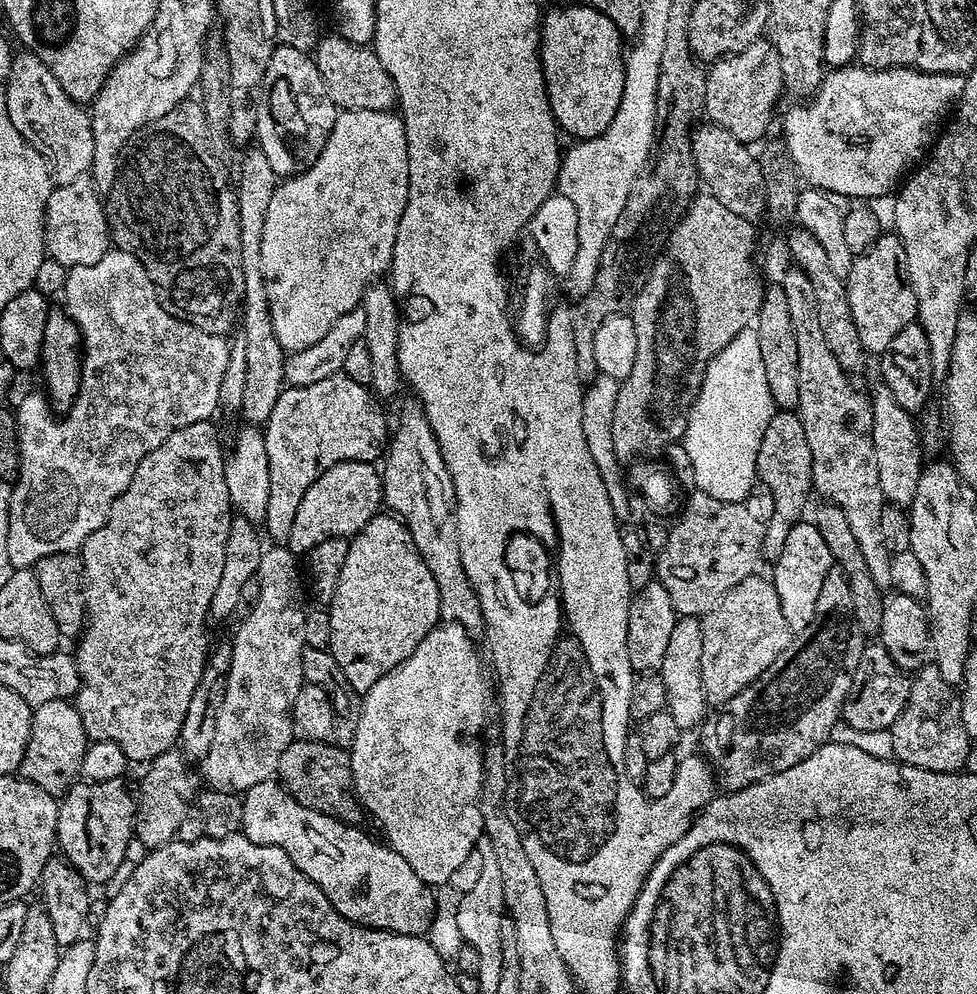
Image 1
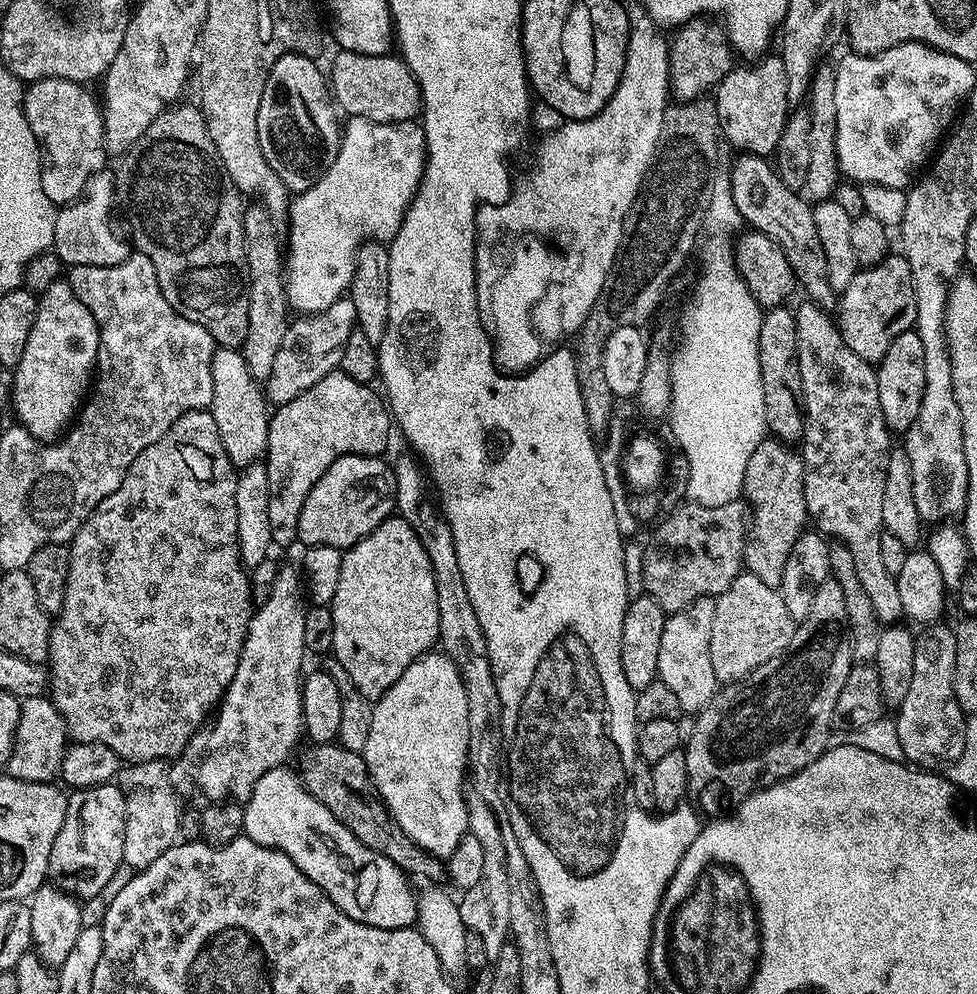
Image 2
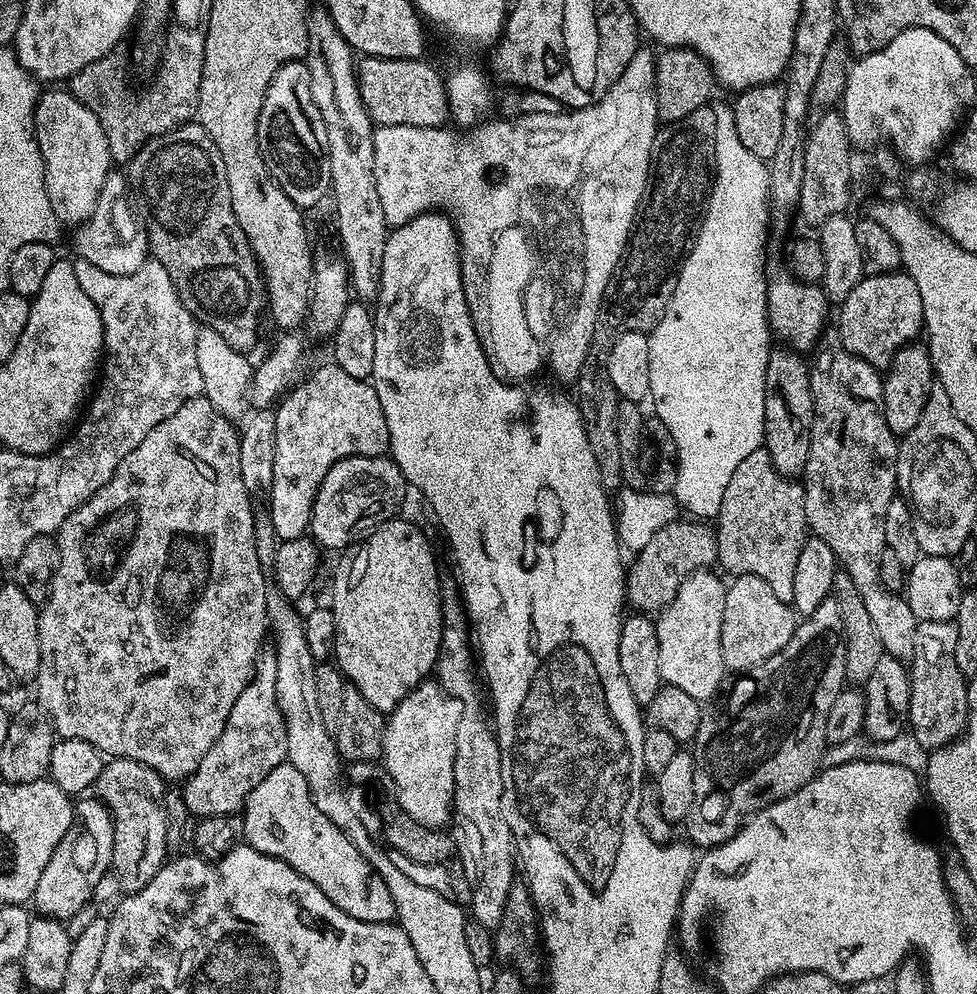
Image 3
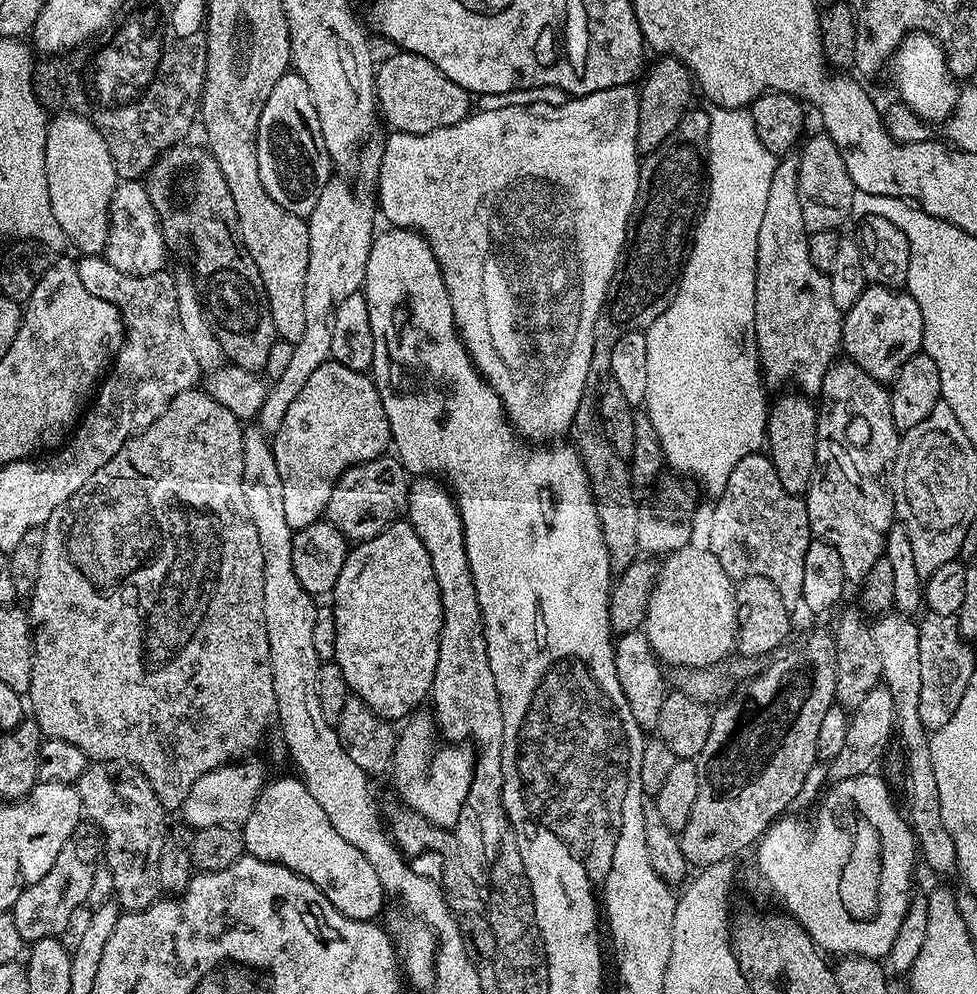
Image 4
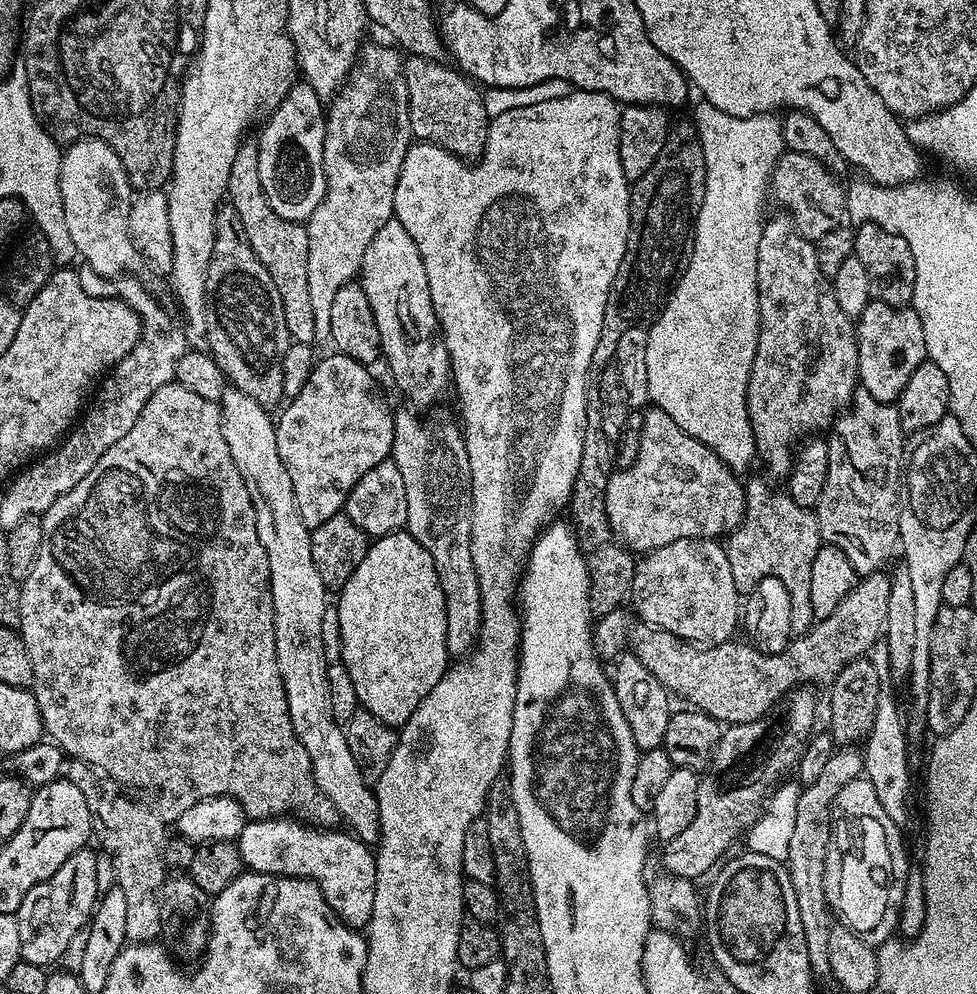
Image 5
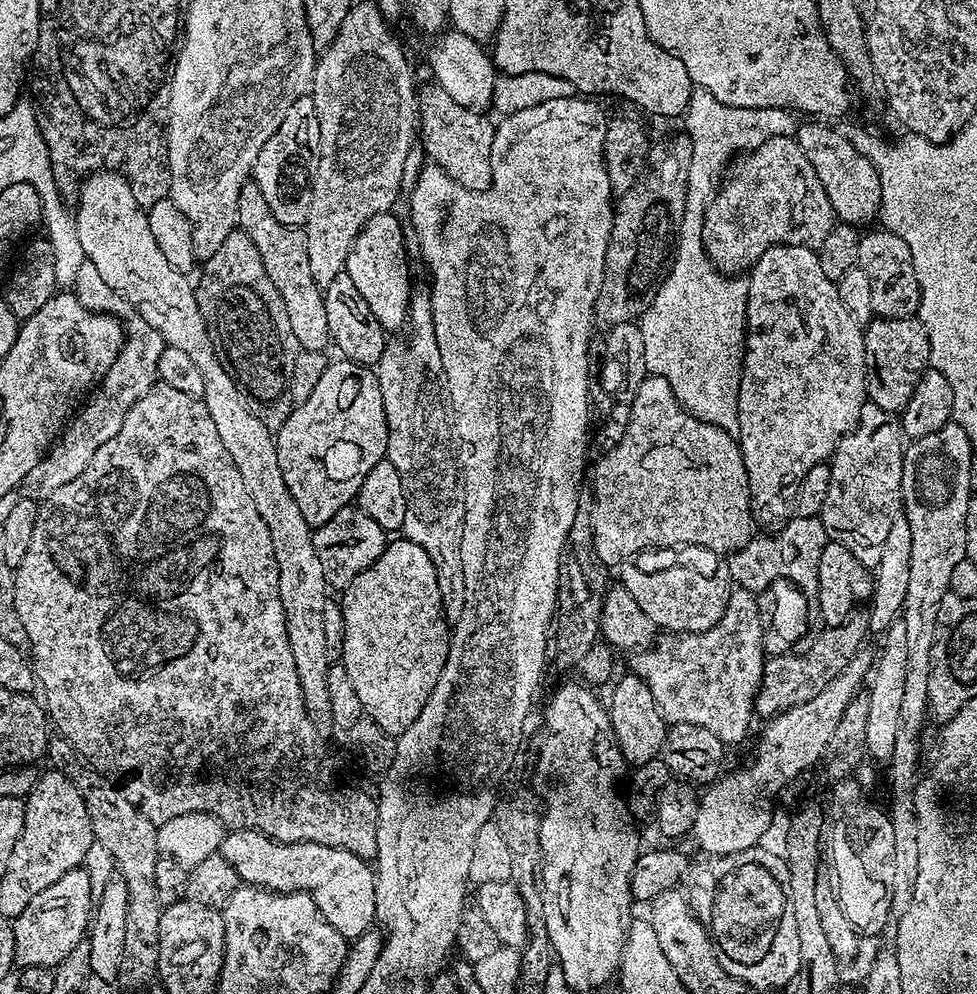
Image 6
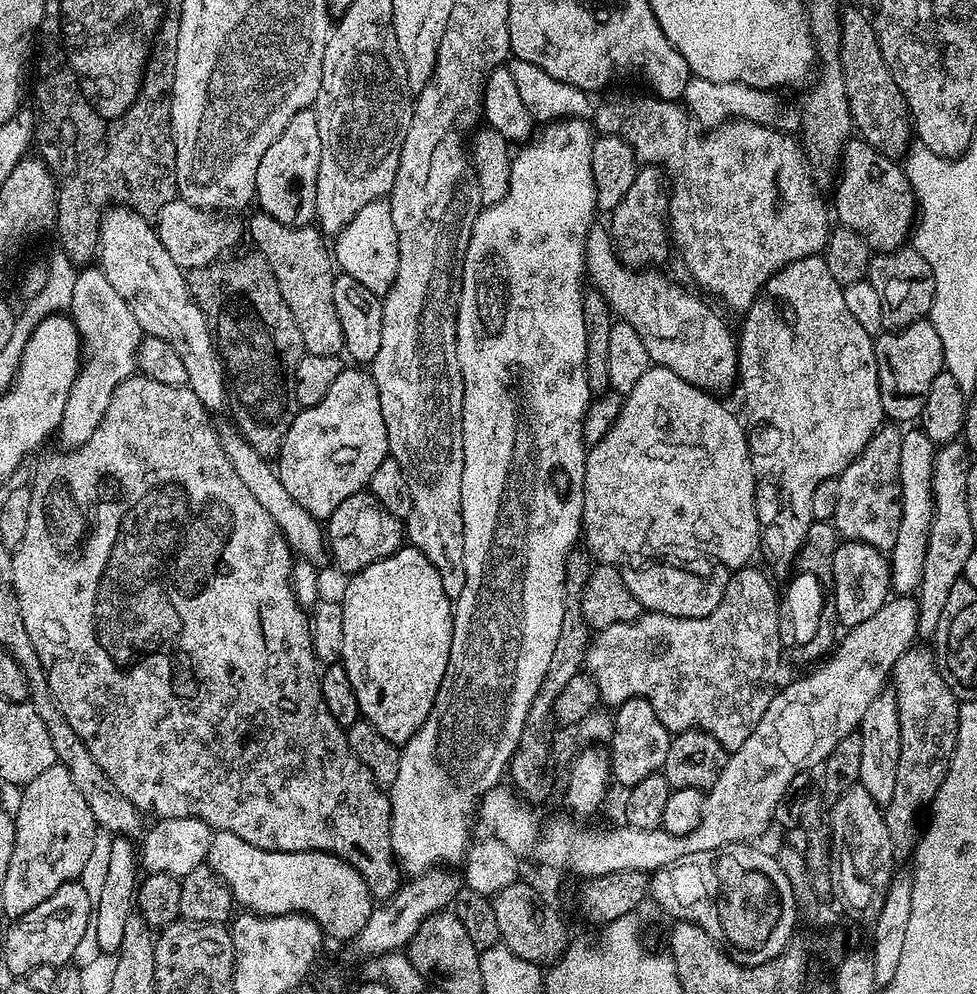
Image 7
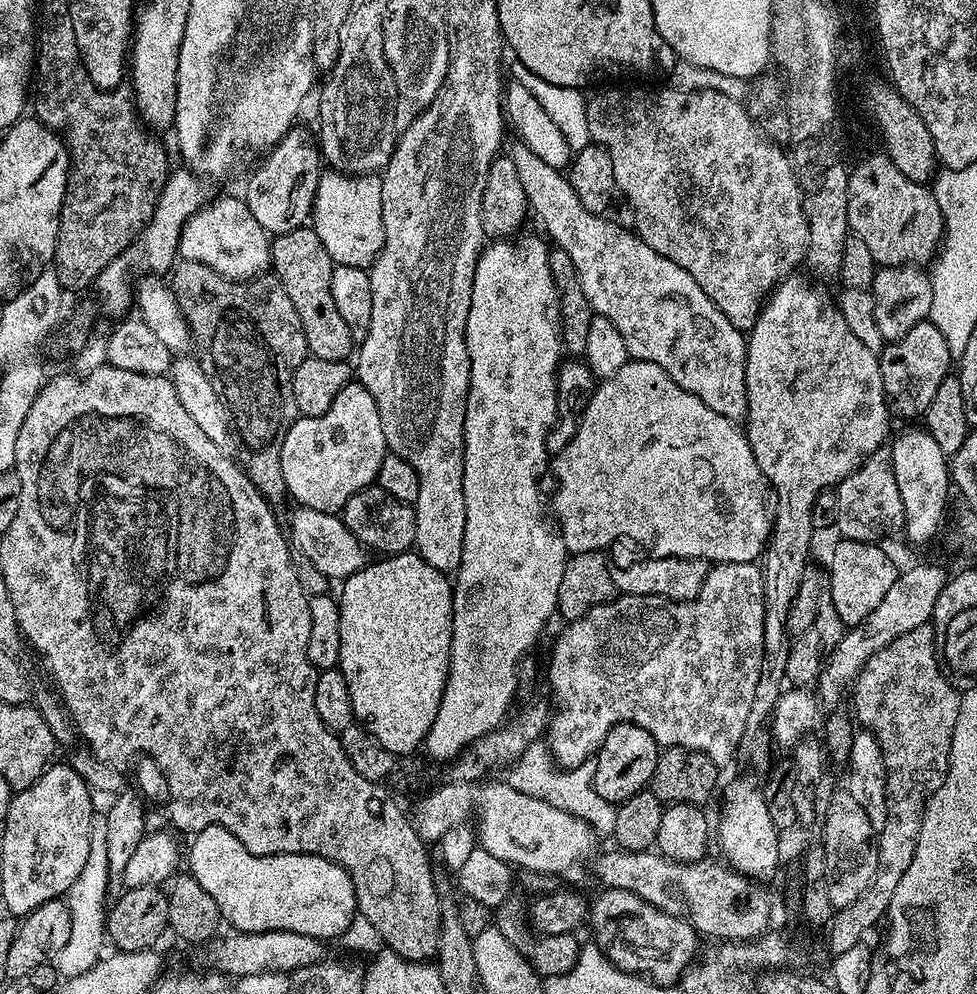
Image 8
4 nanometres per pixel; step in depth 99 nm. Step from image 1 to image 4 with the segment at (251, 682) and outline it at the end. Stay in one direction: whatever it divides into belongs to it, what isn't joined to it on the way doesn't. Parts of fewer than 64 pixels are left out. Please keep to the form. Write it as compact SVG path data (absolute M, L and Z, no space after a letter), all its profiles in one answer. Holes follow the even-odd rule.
M256 758L225 764L222 768L210 770L210 774L202 774L202 778L198 778L194 786L190 786L190 794L186 794L186 802L182 809L183 823L192 830L223 824L243 825L244 820L250 818L266 783L263 766L252 759Z

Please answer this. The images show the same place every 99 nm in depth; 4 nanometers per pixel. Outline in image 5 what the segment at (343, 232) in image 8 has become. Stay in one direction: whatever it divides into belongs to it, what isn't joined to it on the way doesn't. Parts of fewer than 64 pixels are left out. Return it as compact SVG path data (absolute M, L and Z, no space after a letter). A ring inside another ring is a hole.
M389 222L382 226L382 230L378 230L378 234L374 234L374 242L370 242L370 246L366 246L366 254L360 263L358 282L362 286L362 290L366 290L366 298L370 298L370 310L374 310L374 322L378 322L382 360L383 363L388 363L388 372L392 375L392 380L396 383L397 390L413 404L409 405L416 410L428 408L431 404L438 403L443 398L444 391L449 391L452 378L452 363L448 361L448 351L444 345L444 338L438 334L438 325L436 323L436 315L434 314L434 306L430 302L430 286L426 282L426 266L422 262L422 254L418 254L418 246L414 242L414 238L410 238L410 234L406 234L404 227L398 223Z

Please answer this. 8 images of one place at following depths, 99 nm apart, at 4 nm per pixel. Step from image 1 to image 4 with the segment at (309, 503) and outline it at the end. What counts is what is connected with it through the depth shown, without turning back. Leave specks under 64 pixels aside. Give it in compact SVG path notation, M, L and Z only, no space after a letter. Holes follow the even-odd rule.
M385 454L365 464L346 469L330 494L326 519L349 541L374 538L405 515L410 491L410 473L395 455Z

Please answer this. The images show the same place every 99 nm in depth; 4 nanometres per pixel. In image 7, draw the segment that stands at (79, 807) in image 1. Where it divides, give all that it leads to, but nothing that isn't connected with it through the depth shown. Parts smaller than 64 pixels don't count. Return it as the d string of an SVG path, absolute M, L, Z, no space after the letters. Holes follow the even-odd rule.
M79 882L63 884L46 898L46 902L38 902L34 910L26 914L15 917L11 921L12 929L4 936L4 964L8 967L9 977L24 978L27 977L34 966L54 966L59 969L67 965L72 960L74 950L77 949L78 942L82 941L84 935L90 932L90 921L94 916L94 904L87 897L86 890Z

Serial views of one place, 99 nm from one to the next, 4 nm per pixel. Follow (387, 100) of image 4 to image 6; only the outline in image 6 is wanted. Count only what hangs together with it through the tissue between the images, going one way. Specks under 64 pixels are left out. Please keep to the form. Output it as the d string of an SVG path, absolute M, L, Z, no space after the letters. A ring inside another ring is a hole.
M429 83L428 89L421 91L418 96L418 130L423 136L424 148L431 160L443 172L451 176L453 181L467 188L470 192L481 192L492 185L492 151L496 137L496 124L487 120L484 112L475 112L469 108L458 106L455 96L446 94L439 84Z

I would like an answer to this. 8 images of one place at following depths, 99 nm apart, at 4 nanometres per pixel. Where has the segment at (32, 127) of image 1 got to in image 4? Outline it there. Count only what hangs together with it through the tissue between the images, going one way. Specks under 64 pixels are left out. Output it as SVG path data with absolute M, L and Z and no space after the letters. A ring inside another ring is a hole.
M64 110L53 115L48 121L44 153L46 190L50 190L50 210L54 214L54 219L58 221L58 226L62 226L69 245L73 249L77 248L77 253L86 256L101 255L104 244L108 241L108 207L118 183L116 167L102 134L98 134L98 130L84 116Z

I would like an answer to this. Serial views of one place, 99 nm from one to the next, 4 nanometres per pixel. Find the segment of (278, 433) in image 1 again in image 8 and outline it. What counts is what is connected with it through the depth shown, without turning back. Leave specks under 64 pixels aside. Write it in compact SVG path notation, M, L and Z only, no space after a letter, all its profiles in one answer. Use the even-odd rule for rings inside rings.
M358 382L348 384L326 414L300 416L290 426L282 442L282 478L287 495L305 508L339 513L350 497L375 481L387 446L370 390Z

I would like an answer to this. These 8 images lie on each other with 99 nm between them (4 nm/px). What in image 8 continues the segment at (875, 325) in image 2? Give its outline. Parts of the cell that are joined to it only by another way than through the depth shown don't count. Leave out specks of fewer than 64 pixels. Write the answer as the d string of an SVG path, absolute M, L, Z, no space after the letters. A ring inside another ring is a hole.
M931 319L923 320L906 338L885 343L884 349L879 353L880 369L882 370L882 386L884 396L888 400L891 415L905 416L912 420L923 417L925 410L934 399L934 393L938 386L954 368L954 357L950 346L946 344L946 338L942 336L942 330L934 326Z

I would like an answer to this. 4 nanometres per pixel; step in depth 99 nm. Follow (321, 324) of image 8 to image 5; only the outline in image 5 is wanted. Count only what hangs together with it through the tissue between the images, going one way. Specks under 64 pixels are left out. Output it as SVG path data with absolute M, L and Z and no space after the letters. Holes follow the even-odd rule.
M241 143L238 154L234 154L226 200L234 210L238 210L238 218L242 218L242 230L246 230L246 238L258 262L266 266L266 274L270 274L270 282L274 282L274 290L278 290L289 337L295 343L311 345L317 335L314 313L310 307L310 289L306 283L308 230L301 221L287 220L274 214L274 206L270 206L266 198L258 174L258 147L255 143L248 143Z

